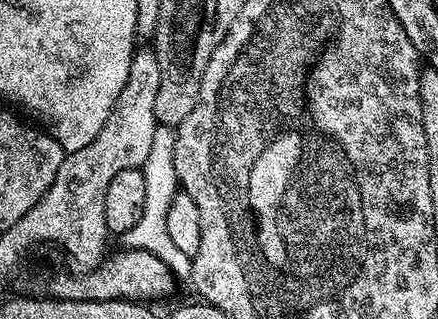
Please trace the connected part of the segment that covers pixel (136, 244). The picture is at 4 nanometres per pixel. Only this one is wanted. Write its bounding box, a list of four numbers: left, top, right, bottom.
[121,124,191,279]

